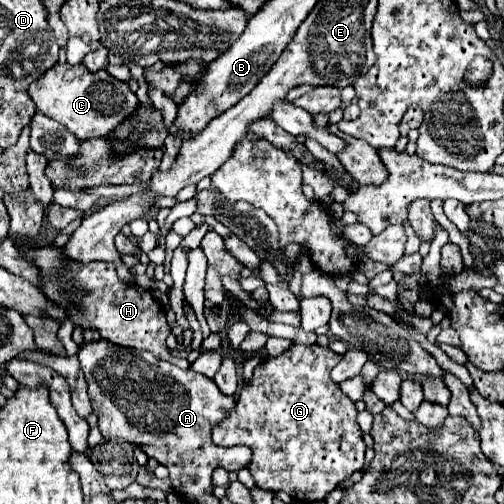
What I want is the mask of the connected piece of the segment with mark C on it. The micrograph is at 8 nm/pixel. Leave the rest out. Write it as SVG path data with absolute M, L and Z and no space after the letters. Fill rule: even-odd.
M56 63L56 67L50 67L32 87L28 87L28 95L32 95L36 111L66 125L80 141L110 135L110 131L132 115L138 105L138 97L128 89L128 83L114 79L106 71L90 73L82 63Z

